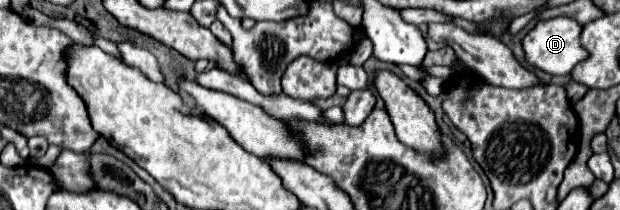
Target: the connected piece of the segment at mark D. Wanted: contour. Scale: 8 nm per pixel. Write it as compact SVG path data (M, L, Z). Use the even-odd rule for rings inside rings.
M566 16L550 18L550 20L540 20L536 24L536 28L530 30L528 36L524 38L526 60L530 64L538 66L540 70L548 72L548 74L568 76L578 62L582 62L582 60L588 58L588 52L580 44L580 32L582 32L582 26L576 20L566 18Z

